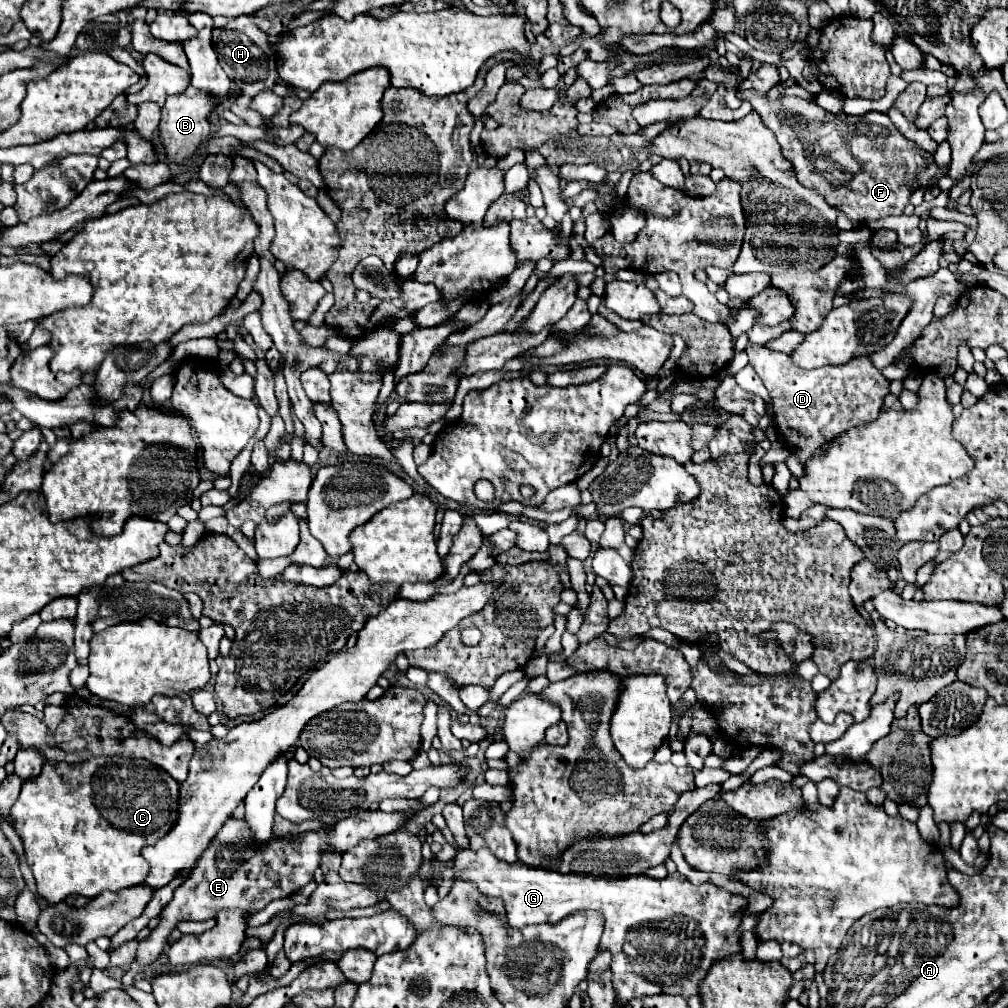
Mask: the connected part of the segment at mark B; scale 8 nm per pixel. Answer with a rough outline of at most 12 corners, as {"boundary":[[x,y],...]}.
{"boundary":[[188,86],[162,108],[160,136],[180,164],[210,138],[208,116],[232,100]]}

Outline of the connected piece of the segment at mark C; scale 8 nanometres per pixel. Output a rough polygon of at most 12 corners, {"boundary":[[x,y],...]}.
{"boundary":[[142,758],[44,764],[12,808],[38,894],[142,884],[180,784]]}

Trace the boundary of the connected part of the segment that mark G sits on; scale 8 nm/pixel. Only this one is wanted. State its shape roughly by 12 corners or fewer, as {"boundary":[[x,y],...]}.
{"boundary":[[460,850],[514,928],[606,918],[622,1004],[690,998],[748,900],[674,872],[598,880]]}

